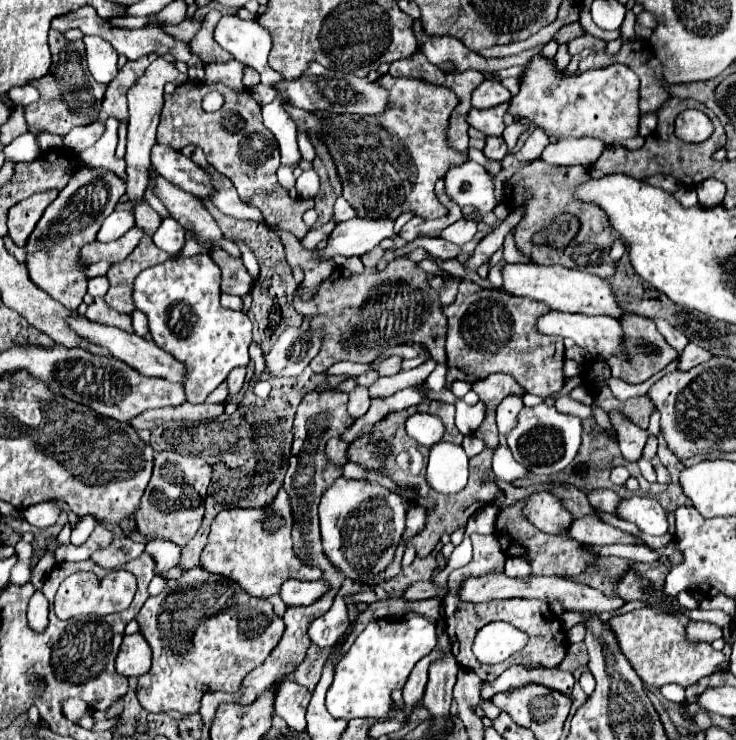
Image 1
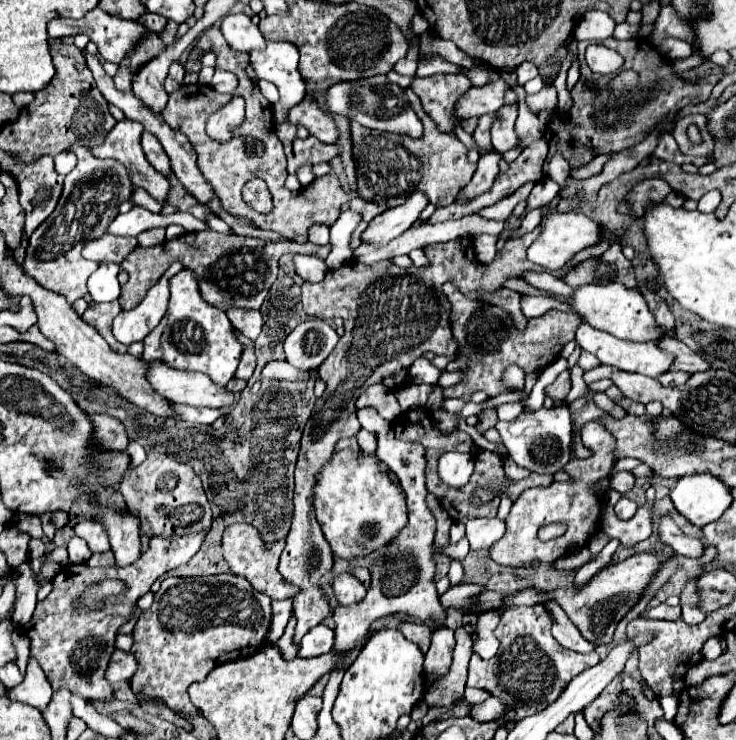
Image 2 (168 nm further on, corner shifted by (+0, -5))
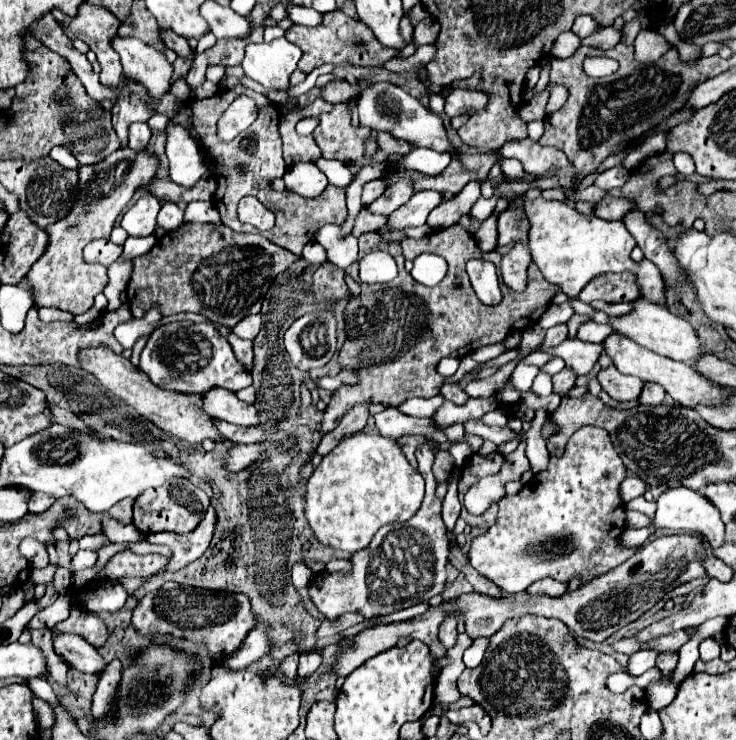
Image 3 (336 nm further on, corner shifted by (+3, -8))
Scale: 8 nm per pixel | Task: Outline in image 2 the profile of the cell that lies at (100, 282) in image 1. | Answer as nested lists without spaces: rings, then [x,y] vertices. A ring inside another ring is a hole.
[[[103,261],[99,263],[99,269],[89,277],[89,293],[91,297],[101,303],[101,301],[117,301],[121,295],[121,285],[117,281],[121,267],[113,261]]]

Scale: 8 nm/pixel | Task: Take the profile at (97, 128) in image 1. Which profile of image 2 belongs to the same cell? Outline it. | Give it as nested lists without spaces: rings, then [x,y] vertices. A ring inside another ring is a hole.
[[[123,119],[111,129],[103,145],[93,149],[93,155],[101,159],[111,157],[121,161],[127,167],[133,185],[143,187],[155,201],[163,203],[169,191],[169,181],[165,175],[157,173],[153,165],[145,159],[141,149],[141,133],[143,129],[141,125],[137,125],[137,121]]]

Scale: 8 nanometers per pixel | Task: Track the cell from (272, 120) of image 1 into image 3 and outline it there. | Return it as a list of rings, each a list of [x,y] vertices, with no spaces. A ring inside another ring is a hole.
[[[276,38],[272,42],[248,44],[242,68],[248,78],[256,78],[264,88],[286,90],[300,56],[302,50],[298,46],[284,38]]]

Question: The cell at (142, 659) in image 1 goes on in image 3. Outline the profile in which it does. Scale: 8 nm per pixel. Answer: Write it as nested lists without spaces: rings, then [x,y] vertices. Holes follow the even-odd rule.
[[[62,634],[52,636],[54,650],[62,654],[76,670],[86,674],[102,674],[106,668],[104,658],[98,654],[98,650],[74,634]]]

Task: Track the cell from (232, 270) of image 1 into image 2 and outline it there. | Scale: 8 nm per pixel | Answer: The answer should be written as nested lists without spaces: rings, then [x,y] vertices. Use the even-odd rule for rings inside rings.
[[[193,231],[185,233],[177,239],[165,241],[157,247],[137,247],[121,267],[129,273],[129,281],[121,287],[123,293],[119,297],[119,303],[125,311],[135,309],[147,295],[147,291],[161,279],[161,275],[169,269],[173,261],[183,263],[185,269],[191,269],[197,277],[201,297],[209,305],[217,305],[221,311],[227,309],[259,309],[263,299],[267,297],[271,285],[277,279],[279,273],[279,259],[281,255],[299,255],[299,253],[313,253],[321,259],[327,259],[329,247],[319,247],[313,243],[291,243],[285,239],[269,241],[269,239],[253,239],[253,237],[241,237],[231,233],[217,233],[217,231]]]

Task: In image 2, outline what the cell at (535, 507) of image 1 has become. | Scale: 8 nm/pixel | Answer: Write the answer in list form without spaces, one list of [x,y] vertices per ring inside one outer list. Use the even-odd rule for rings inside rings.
[[[589,421],[581,427],[581,441],[583,445],[593,451],[593,455],[589,459],[571,459],[569,465],[565,465],[565,473],[569,475],[569,481],[553,481],[549,487],[533,487],[533,489],[527,489],[521,493],[521,497],[513,503],[509,515],[505,517],[505,523],[507,523],[507,533],[489,547],[489,557],[497,563],[497,565],[503,565],[503,567],[511,567],[511,569],[529,569],[529,567],[539,567],[539,565],[553,565],[559,557],[565,557],[577,549],[581,549],[583,545],[587,545],[589,537],[601,527],[601,513],[603,513],[603,507],[605,507],[605,497],[603,495],[597,495],[593,491],[593,487],[601,481],[601,479],[607,479],[615,467],[615,437],[597,421]],[[549,523],[565,523],[567,525],[567,533],[559,539],[553,539],[553,541],[541,541],[537,537],[537,529],[541,525],[549,525]]]

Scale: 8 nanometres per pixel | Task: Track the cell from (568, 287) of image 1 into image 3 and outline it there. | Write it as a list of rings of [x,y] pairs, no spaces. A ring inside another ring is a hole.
[[[638,298],[630,304],[632,304],[632,312],[608,320],[608,324],[612,326],[614,332],[634,340],[636,344],[640,344],[640,346],[644,346],[644,348],[648,348],[656,354],[662,354],[662,356],[668,356],[668,358],[674,358],[674,360],[694,362],[698,356],[702,356],[702,346],[696,338],[694,328],[690,326],[690,322],[686,322],[680,316],[670,314],[670,310],[660,306],[660,304],[650,304],[648,300]]]

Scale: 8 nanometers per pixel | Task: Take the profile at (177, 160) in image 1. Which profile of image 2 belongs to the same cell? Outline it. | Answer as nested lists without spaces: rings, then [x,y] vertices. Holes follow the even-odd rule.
[[[143,131],[143,137],[141,137],[141,147],[145,151],[145,157],[147,161],[163,175],[169,175],[171,173],[171,165],[169,165],[169,157],[165,157],[165,151],[161,149],[161,143],[153,137],[153,133],[149,131]]]

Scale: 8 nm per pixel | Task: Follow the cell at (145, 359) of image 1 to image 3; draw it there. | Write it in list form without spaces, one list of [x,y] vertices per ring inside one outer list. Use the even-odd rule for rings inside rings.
[[[210,388],[200,396],[202,396],[202,410],[212,418],[220,418],[240,426],[256,426],[260,422],[256,408],[252,404],[238,400],[236,394],[226,388]]]

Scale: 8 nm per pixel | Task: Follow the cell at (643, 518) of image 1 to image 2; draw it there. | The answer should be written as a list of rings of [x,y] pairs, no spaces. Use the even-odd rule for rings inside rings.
[[[663,517],[661,525],[659,525],[659,531],[661,531],[661,539],[677,553],[677,555],[685,555],[685,557],[701,557],[703,551],[705,551],[705,545],[699,541],[699,539],[693,539],[693,537],[687,537],[671,517]]]

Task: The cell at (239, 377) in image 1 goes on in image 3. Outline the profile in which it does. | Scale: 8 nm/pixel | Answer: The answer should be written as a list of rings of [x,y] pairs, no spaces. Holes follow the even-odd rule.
[[[230,334],[228,342],[230,342],[230,346],[232,346],[232,350],[234,350],[236,358],[238,358],[238,362],[242,362],[242,366],[246,370],[250,370],[252,368],[252,342],[250,340],[242,340],[236,334]]]

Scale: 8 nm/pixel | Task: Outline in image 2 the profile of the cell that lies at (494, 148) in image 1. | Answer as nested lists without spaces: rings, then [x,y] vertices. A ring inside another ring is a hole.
[[[499,153],[481,155],[479,157],[479,167],[477,167],[473,179],[461,189],[457,199],[459,201],[471,201],[471,199],[483,195],[485,191],[489,191],[495,177],[497,177],[497,173],[499,173],[499,159],[501,159]]]

